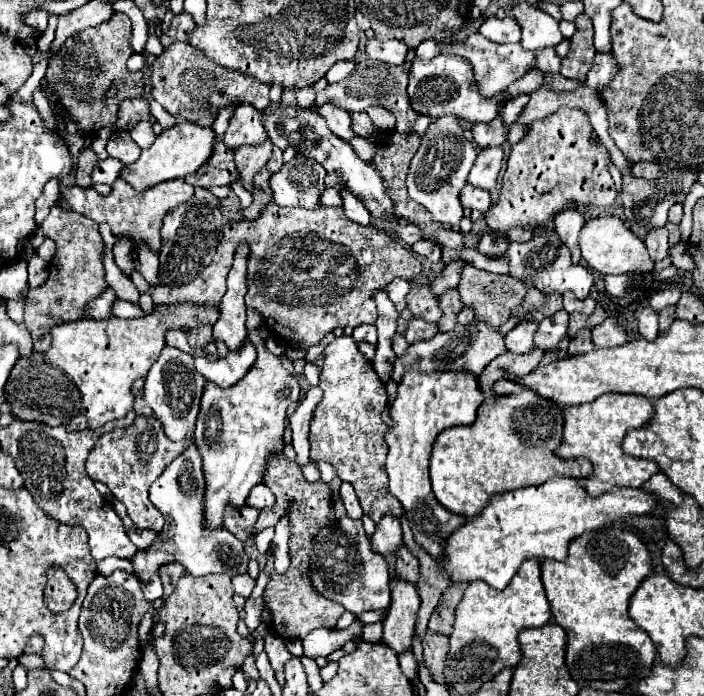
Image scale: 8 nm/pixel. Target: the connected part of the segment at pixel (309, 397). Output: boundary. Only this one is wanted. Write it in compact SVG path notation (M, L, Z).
M310 387L296 411L290 415L290 427L292 427L292 439L294 439L294 451L298 453L296 463L300 467L308 465L310 461L310 445L308 445L308 433L310 433L310 421L316 405L322 399L322 389L320 387Z

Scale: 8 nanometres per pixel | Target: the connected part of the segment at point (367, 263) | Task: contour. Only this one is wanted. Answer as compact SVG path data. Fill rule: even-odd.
M268 203L268 207L262 211L258 219L232 221L224 227L222 241L218 245L218 251L212 263L188 285L174 287L174 289L162 287L162 285L150 285L140 275L140 271L132 273L132 281L138 285L140 293L148 293L156 305L192 303L192 305L210 305L218 309L226 293L226 275L232 267L234 251L240 243L246 243L250 247L248 271L246 271L246 281L248 281L246 307L258 311L264 317L266 325L274 325L272 331L278 333L280 341L304 345L306 349L312 345L318 345L328 333L332 333L338 327L344 329L344 327L358 327L360 323L376 323L378 311L374 303L374 293L380 287L386 287L398 275L412 281L422 273L422 261L418 255L414 255L410 249L400 245L388 233L378 231L372 225L362 227L360 223L350 221L344 215L342 207L320 207L316 211L308 211L302 207L280 209L278 205Z

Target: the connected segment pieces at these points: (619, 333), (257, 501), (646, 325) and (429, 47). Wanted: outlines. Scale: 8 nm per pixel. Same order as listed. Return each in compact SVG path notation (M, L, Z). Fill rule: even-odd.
M612 317L592 329L592 343L596 349L614 349L618 345L624 345L626 341L626 331Z
M266 483L256 485L256 489L252 489L250 497L248 497L248 505L256 507L256 509L264 509L264 507L272 507L276 503L274 493L270 491L270 487Z
M646 307L640 315L640 335L652 341L658 335L658 315L650 307Z
M428 39L422 42L415 50L416 57L430 60L438 55L438 39Z

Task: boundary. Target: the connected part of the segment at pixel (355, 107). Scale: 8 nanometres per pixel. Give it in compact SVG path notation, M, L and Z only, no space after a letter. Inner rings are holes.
M360 61L356 63L356 69L352 69L352 73L336 83L336 85L328 85L324 91L320 91L316 95L315 106L326 105L332 103L340 109L346 111L364 111L370 105L382 105L384 109L388 109L394 117L396 117L396 133L418 133L424 135L424 131L428 129L428 125L432 123L430 117L420 117L418 113L412 111L410 101L408 101L408 93L406 93L406 85L408 85L408 69L410 69L410 61L406 61L400 67L392 67L392 65L384 65L382 61Z

